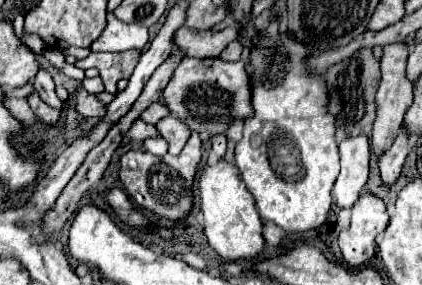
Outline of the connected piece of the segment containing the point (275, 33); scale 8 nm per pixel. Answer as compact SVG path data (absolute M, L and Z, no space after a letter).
M270 22L268 28L260 28L252 50L254 52L250 52L248 72L252 72L252 82L254 82L252 84L254 116L246 120L244 136L236 144L236 166L240 170L240 176L248 192L254 196L256 210L264 222L274 222L288 234L306 232L326 222L326 214L332 204L332 194L338 208L354 206L354 202L362 192L362 186L368 180L370 144L366 136L346 138L344 142L340 142L340 164L338 164L338 146L334 142L336 124L334 124L334 116L326 112L324 82L322 78L308 74L306 64L302 64L302 60L306 60L306 48L300 42L290 40L284 24Z

